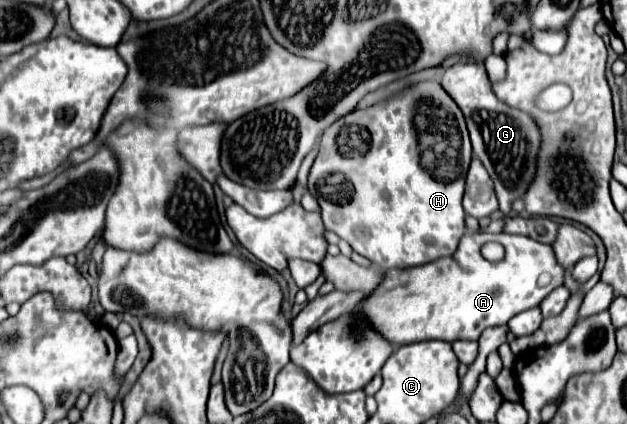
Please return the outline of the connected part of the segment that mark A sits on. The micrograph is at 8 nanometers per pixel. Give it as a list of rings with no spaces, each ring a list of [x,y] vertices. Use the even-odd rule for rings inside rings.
[[[465,233],[451,257],[437,259],[425,267],[407,271],[387,271],[381,285],[361,307],[369,323],[391,339],[393,345],[413,341],[477,341],[487,327],[507,325],[507,321],[531,307],[537,307],[553,289],[565,283],[565,269],[557,263],[551,245],[537,243],[525,235],[509,233]],[[497,241],[505,247],[505,257],[497,263],[483,259],[481,247]]]

